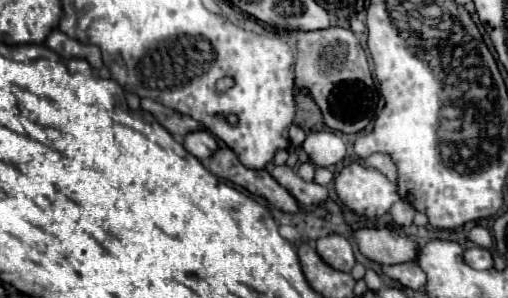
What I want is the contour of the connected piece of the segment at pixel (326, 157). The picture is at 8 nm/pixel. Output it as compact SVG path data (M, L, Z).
M339 131L309 133L307 139L301 145L289 147L289 153L295 153L297 149L303 149L313 165L329 167L329 165L335 165L335 163L343 161L347 155L346 143L342 137L345 136Z

